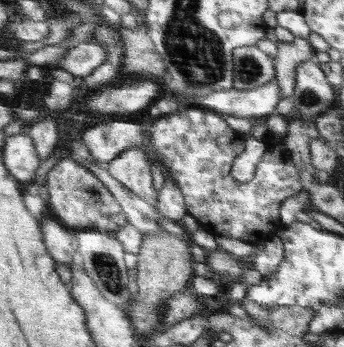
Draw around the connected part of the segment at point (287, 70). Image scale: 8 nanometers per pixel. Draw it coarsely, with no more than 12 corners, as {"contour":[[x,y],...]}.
{"contour":[[304,37],[279,41],[273,57],[279,99],[293,95],[296,69],[314,50]]}

